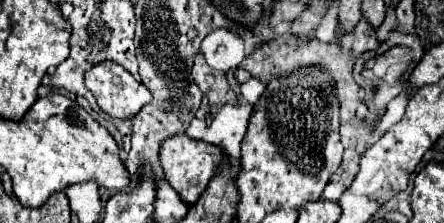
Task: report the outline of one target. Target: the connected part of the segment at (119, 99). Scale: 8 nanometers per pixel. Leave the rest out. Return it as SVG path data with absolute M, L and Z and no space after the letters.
M104 61L84 75L86 87L94 93L98 107L118 119L134 117L150 99L150 91L136 81L124 67Z

